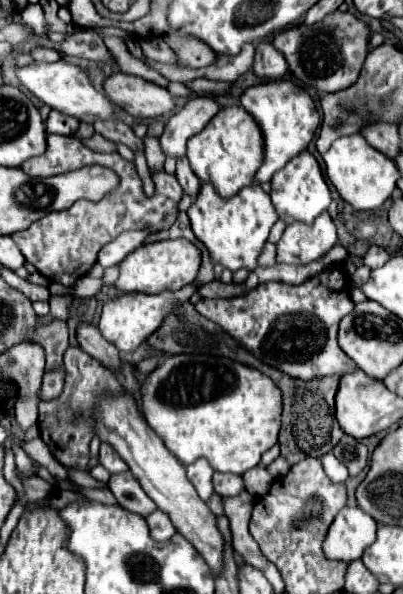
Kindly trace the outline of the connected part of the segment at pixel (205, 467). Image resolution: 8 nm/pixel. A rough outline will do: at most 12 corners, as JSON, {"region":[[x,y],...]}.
{"region":[[206,460],[188,468],[188,478],[202,500],[214,494],[214,470]]}

